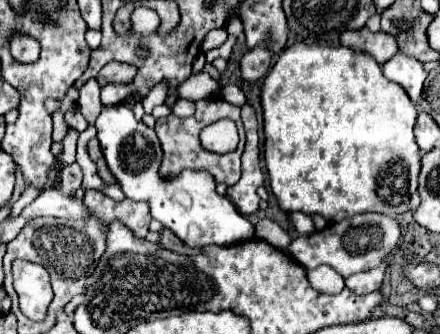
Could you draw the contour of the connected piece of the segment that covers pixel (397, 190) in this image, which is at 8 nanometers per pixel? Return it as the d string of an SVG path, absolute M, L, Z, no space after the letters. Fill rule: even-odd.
M295 42L287 46L271 72L265 76L261 84L261 108L263 108L263 128L265 128L265 164L271 178L271 190L279 200L281 210L285 212L305 212L305 214L321 214L327 218L327 222L339 222L343 218L349 218L353 214L361 212L381 212L389 216L397 216L403 212L413 212L419 208L419 192L417 192L417 178L419 178L419 164L421 154L419 146L413 136L413 128L417 122L417 106L411 102L407 92L399 88L399 84L389 82L381 74L381 66L371 60L371 56L363 56L363 52L351 52L351 48L343 46L321 46L321 44L305 44Z

